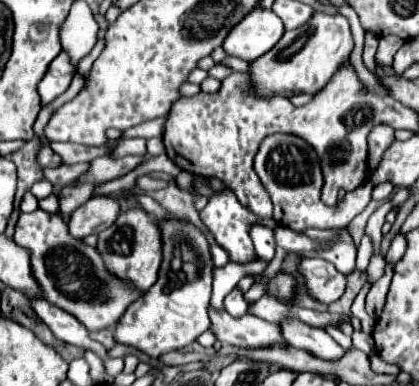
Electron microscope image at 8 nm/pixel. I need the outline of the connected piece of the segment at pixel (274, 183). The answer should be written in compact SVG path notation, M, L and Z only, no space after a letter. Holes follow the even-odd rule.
M279 134L278 136L272 137L272 139L271 136L266 137L254 157L254 170L274 202L274 220L280 226L292 228L296 232L304 232L308 228L344 228L344 226L348 226L371 200L372 168L368 168L368 178L366 178L364 186L358 186L358 190L352 190L350 194L346 194L340 202L336 202L335 206L326 206L320 200L322 172L320 172L313 148L297 136L291 134L282 134L281 137ZM267 166L278 166L282 170L267 170Z

